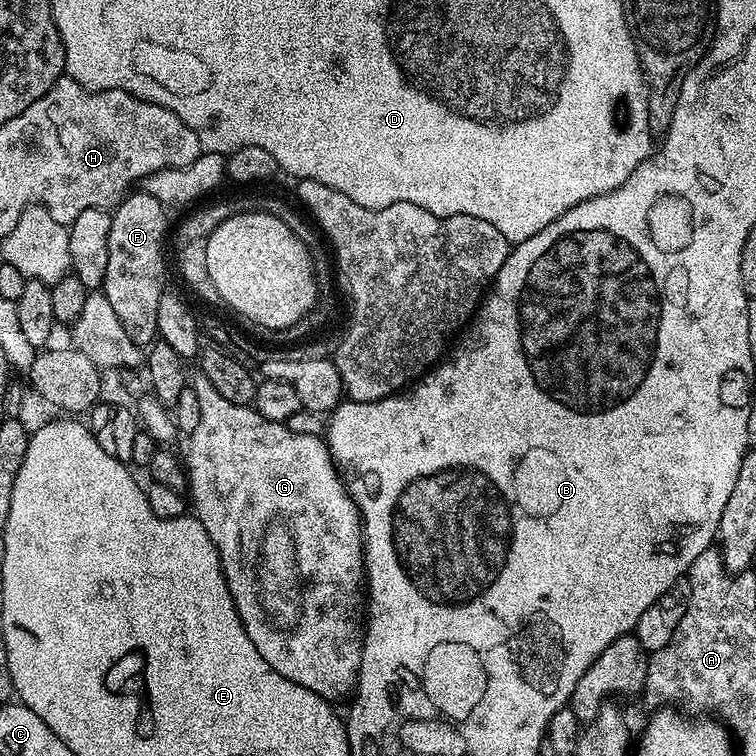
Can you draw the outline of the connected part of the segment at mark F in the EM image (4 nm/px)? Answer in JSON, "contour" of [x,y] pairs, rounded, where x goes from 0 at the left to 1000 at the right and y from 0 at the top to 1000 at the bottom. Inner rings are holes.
{"contour":[[[188,251],[176,253],[153,271],[146,294],[146,336],[140,345],[140,368],[136,388],[151,405],[151,415],[156,415],[156,426],[161,426],[161,437],[172,446],[172,452],[196,458],[208,448],[206,427],[209,426],[209,394],[220,384],[217,376],[217,311],[222,307],[222,286],[220,271],[209,267],[198,257]]]}

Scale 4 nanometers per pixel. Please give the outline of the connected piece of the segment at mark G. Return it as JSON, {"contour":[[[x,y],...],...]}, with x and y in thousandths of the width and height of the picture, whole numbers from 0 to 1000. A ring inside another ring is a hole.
{"contour":[[[261,491],[257,500],[251,503],[251,511],[261,522],[263,530],[263,541],[270,553],[272,553],[272,563],[257,569],[254,575],[247,578],[249,585],[249,608],[246,603],[246,623],[249,626],[249,644],[251,647],[251,672],[259,687],[267,690],[267,696],[272,696],[272,706],[278,706],[278,717],[283,717],[283,722],[291,734],[294,743],[294,754],[296,763],[302,771],[302,779],[307,787],[310,802],[315,807],[315,812],[320,817],[320,828],[325,833],[325,839],[331,839],[331,849],[336,849],[336,860],[341,860],[341,865],[347,865],[347,870],[352,870],[352,876],[357,876],[357,881],[362,886],[368,886],[368,892],[373,892],[373,897],[384,897],[384,902],[394,902],[394,907],[405,907],[405,913],[415,913],[415,918],[421,918],[426,925],[435,929],[446,929],[454,921],[464,922],[471,914],[471,898],[476,894],[476,877],[479,876],[479,854],[481,853],[481,833],[484,829],[484,763],[481,761],[481,710],[479,708],[479,694],[476,690],[476,677],[471,672],[471,665],[466,661],[466,655],[460,652],[460,644],[455,642],[452,626],[443,608],[439,607],[439,598],[435,595],[433,586],[427,581],[423,582],[413,571],[390,571],[389,567],[381,566],[380,560],[369,561],[368,558],[357,558],[352,553],[347,553],[347,548],[341,548],[339,541],[325,534],[311,534],[310,532],[299,532],[299,526],[294,526],[294,521],[288,521],[288,516],[283,516],[283,511],[278,511],[278,503],[272,500],[272,495]]]}

